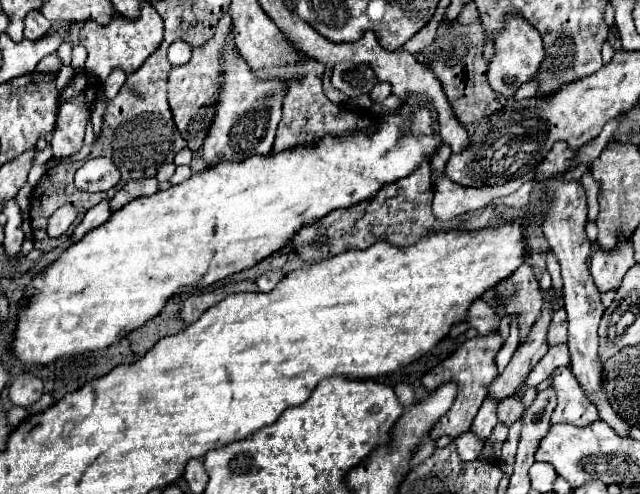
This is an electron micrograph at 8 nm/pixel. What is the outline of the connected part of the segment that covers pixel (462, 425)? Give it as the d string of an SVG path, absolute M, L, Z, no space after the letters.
M493 331L489 335L475 335L471 339L467 339L461 347L457 347L457 351L453 351L445 361L441 361L437 367L433 367L431 371L427 371L423 375L423 387L427 391L435 389L437 383L443 383L447 379L457 381L459 391L455 397L453 407L439 419L437 427L431 429L431 437L441 437L441 435L449 435L449 437L457 437L465 431L469 431L473 417L477 415L481 403L485 401L487 393L489 393L489 385L491 381L497 377L497 365L495 365L495 355L501 349L501 333Z

